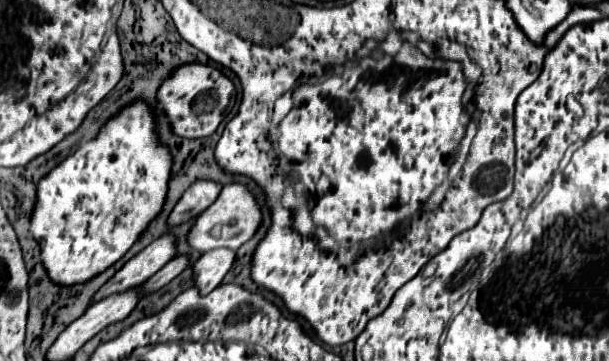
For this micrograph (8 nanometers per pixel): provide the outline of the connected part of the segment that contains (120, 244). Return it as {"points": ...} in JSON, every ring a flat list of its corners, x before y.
{"points":[[133,102,131,106,123,108,117,116,113,116,105,128,101,130,101,134,93,140,89,140,87,144,83,144,75,154,71,154,65,162,61,162,53,172,49,172,37,188,37,204,33,210,33,218,31,218,31,234,35,236,35,240,41,244,41,258,43,264,47,266,47,272,51,274,51,278,55,278,55,282,63,282,63,286,71,286,75,282,87,282,91,280,95,274,103,272,107,266,111,266,113,262,117,262,135,242,135,238,139,238,139,230,143,230,143,226,147,226,147,222,151,222,151,218,155,218,155,214,159,214,159,210,163,208,163,198,167,194,167,170,171,170,171,158,167,158,167,148,157,144,157,134,155,134,155,124,153,124,153,114,149,112,149,108,143,102]]}

